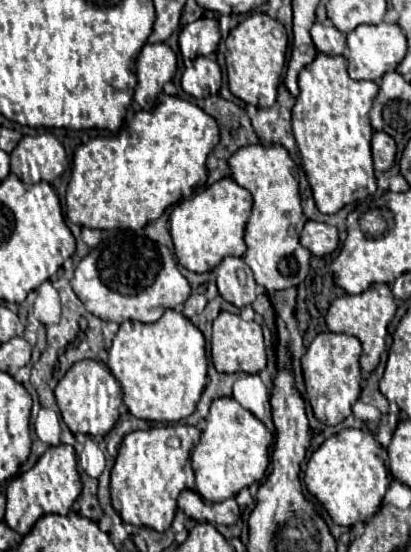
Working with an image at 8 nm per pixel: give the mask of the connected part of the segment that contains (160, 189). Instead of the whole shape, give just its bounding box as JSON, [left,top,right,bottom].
[66,93,218,231]

